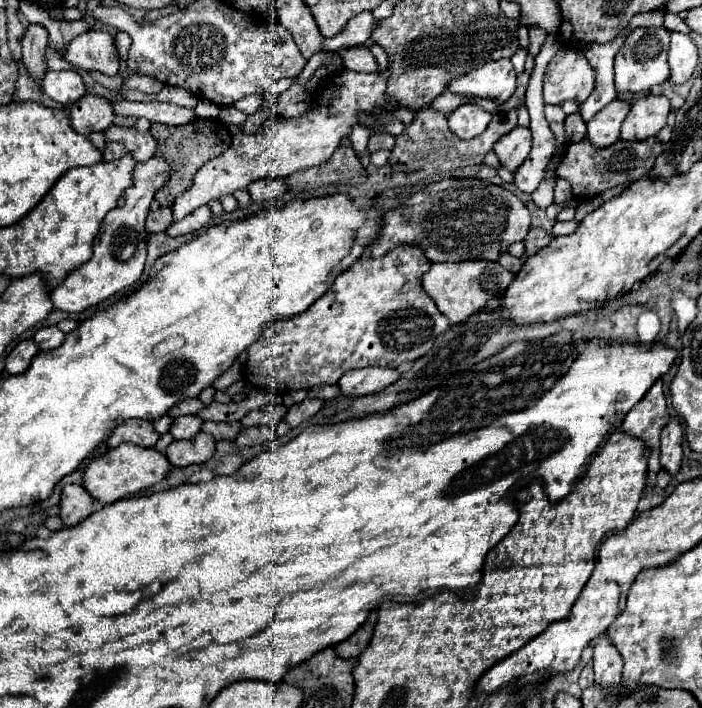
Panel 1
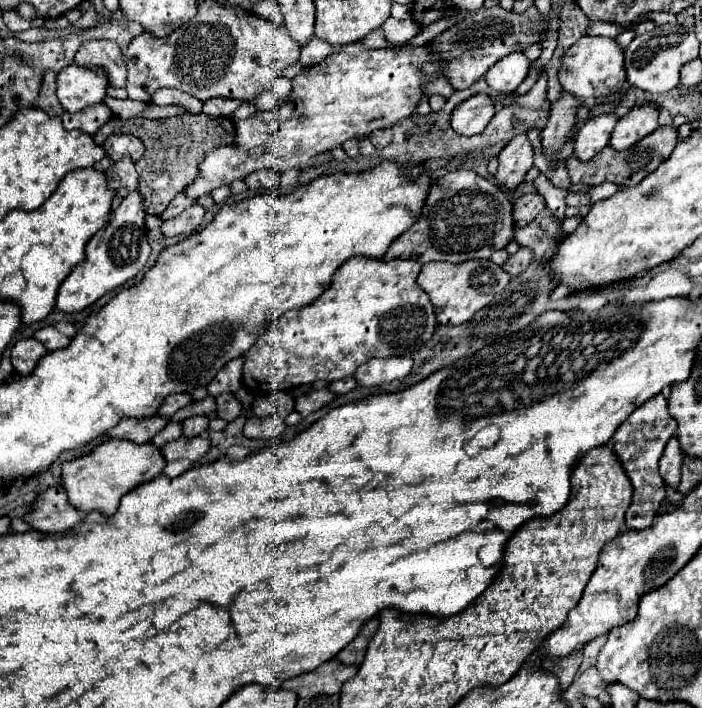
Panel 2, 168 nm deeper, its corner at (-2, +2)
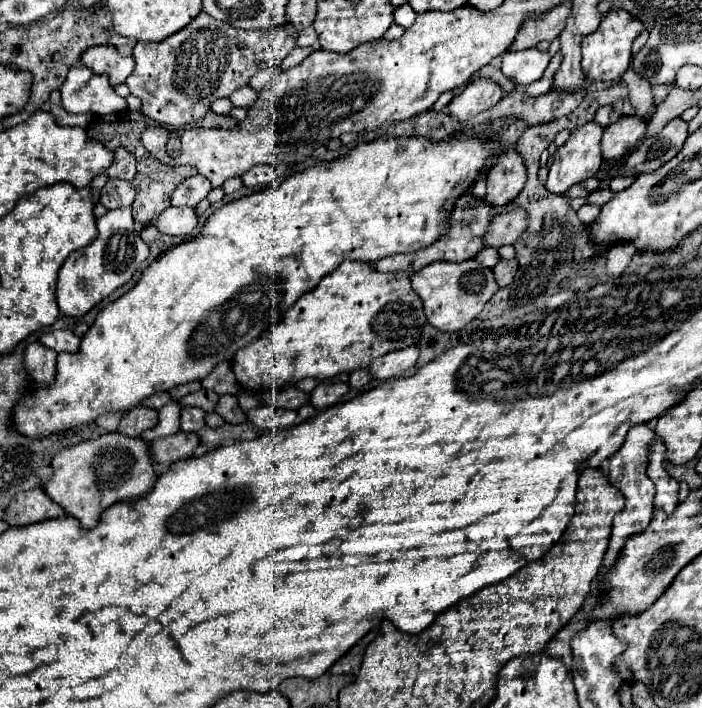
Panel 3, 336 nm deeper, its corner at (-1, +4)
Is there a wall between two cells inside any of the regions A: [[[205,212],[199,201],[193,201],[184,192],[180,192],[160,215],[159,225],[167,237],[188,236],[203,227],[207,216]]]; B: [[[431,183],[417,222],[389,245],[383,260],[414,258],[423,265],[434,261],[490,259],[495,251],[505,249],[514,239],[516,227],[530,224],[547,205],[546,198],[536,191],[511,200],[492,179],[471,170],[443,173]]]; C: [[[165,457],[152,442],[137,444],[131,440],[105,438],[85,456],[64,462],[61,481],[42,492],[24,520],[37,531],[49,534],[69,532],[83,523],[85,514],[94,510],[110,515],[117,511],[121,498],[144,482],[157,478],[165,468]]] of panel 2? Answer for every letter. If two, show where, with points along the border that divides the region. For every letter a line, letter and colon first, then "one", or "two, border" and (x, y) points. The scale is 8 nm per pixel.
A: two, border (194, 203), (172, 218), (161, 221)
B: two, border (513, 200), (512, 218), (516, 226)
C: two, border (60, 482), (68, 499), (84, 514)

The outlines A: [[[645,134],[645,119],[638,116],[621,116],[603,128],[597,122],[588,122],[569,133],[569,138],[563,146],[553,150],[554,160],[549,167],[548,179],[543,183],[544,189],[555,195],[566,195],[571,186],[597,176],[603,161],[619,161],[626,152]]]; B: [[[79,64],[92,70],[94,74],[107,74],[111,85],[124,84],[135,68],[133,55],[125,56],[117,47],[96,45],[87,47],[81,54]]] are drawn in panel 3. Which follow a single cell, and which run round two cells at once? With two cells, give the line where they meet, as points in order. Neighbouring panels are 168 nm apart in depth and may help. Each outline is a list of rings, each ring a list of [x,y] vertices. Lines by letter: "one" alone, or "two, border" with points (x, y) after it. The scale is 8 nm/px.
A: two, border (605, 128), (599, 142), (599, 149), (603, 160)
B: one

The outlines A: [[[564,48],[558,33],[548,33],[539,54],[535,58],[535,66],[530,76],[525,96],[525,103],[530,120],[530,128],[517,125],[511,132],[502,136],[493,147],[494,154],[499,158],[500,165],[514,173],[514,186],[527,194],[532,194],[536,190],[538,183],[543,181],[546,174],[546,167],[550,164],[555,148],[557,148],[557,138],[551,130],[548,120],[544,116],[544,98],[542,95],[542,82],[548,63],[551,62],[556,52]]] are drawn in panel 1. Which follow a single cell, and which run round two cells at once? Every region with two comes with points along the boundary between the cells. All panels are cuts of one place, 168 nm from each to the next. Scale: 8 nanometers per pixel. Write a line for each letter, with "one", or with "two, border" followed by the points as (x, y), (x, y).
A: two, border (530, 128), (531, 146), (529, 152), (514, 172)

